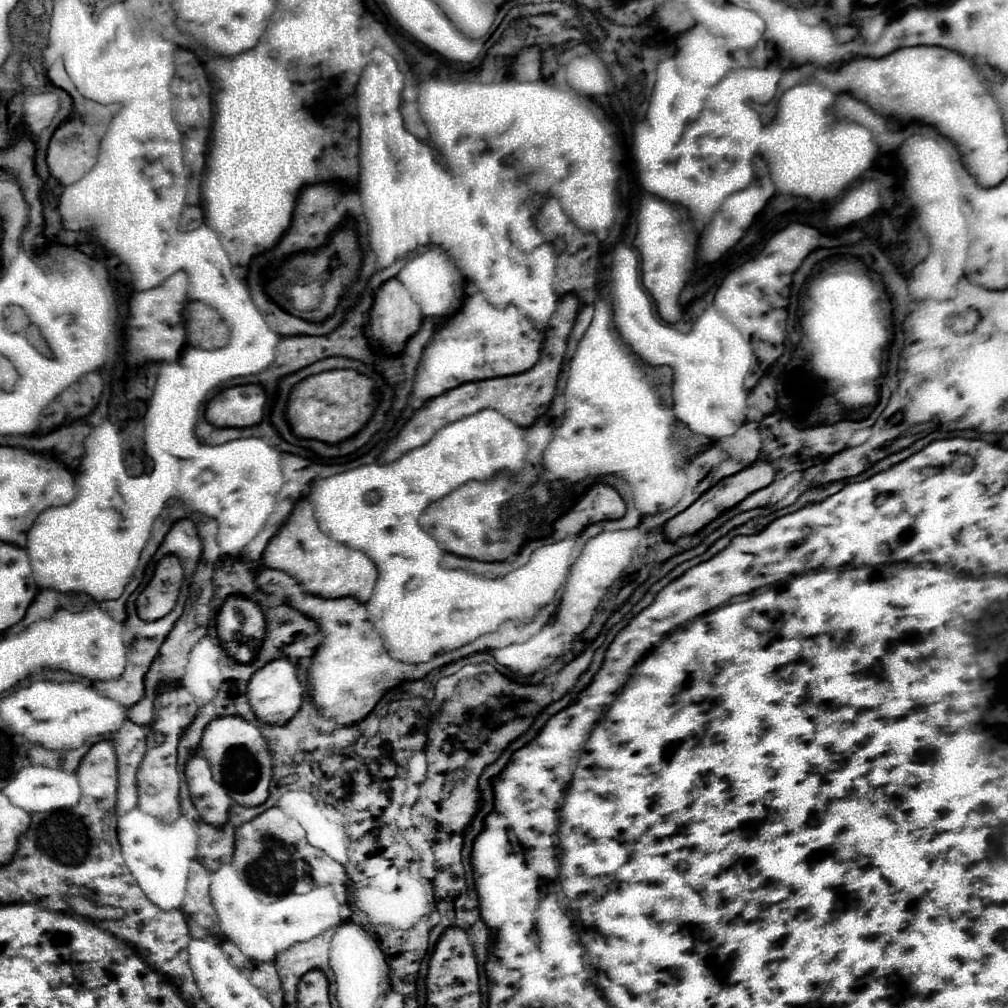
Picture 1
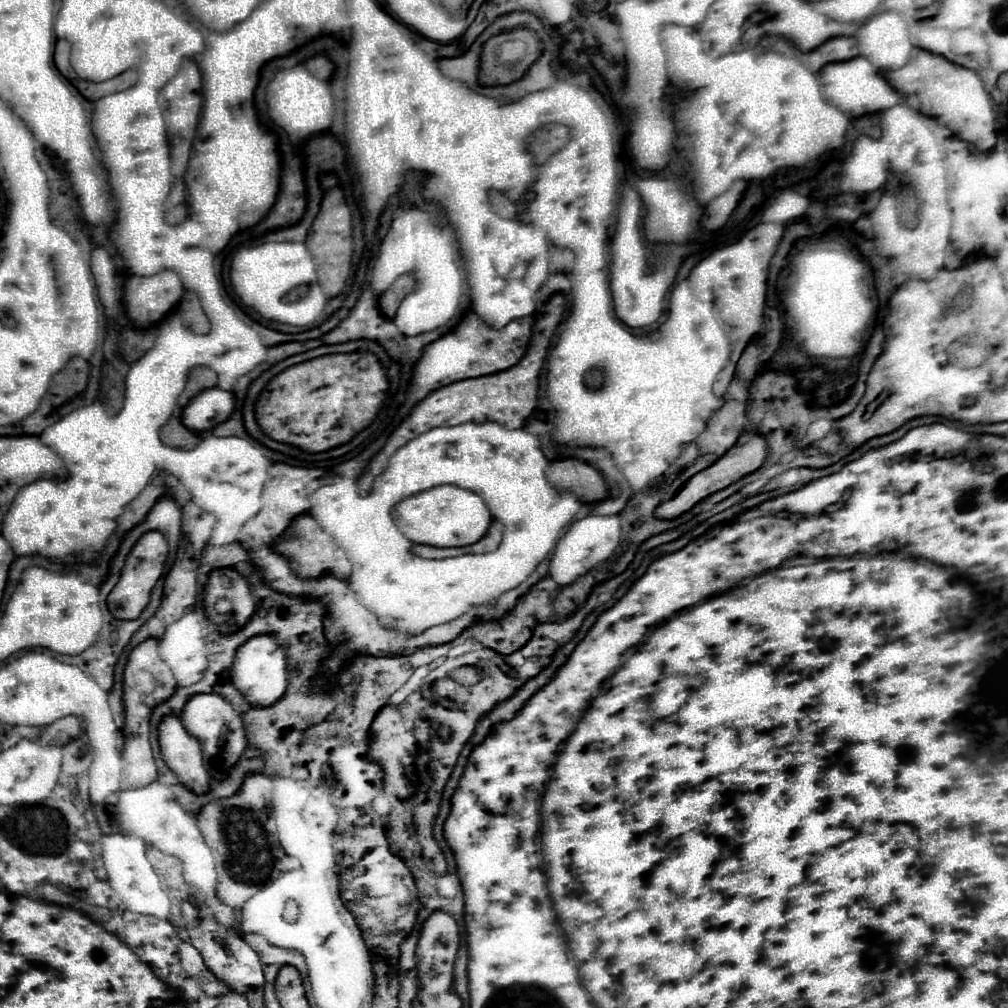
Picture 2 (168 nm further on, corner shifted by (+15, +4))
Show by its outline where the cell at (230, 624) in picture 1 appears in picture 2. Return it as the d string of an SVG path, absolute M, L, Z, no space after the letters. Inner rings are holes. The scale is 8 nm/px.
M219 567L209 573L209 581L205 585L205 611L221 633L235 633L241 629L241 625L245 625L245 621L253 615L253 609L255 601L247 579L237 569ZM219 599L229 599L233 603L231 611L217 613L215 603Z

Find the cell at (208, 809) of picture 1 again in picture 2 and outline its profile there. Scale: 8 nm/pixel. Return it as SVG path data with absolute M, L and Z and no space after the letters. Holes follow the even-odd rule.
M167 715L161 719L159 745L163 761L173 773L177 773L179 781L185 781L185 785L189 785L189 789L197 789L197 793L205 793L205 789L209 789L209 773L203 767L201 745L185 731L179 717Z

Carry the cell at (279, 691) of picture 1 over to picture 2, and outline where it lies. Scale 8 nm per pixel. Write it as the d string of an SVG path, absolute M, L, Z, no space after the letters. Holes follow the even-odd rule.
M269 633L247 639L235 653L235 661L231 665L231 677L233 677L233 685L241 689L241 693L251 705L257 707L273 705L287 689L287 661L285 661L283 647Z

